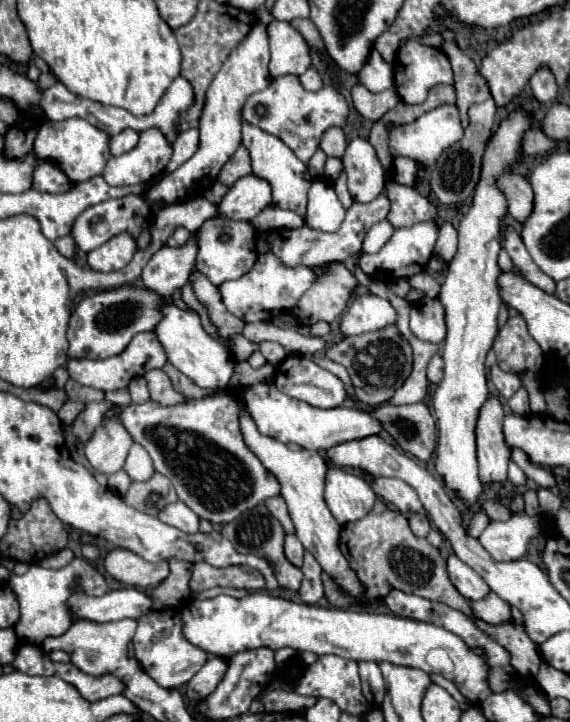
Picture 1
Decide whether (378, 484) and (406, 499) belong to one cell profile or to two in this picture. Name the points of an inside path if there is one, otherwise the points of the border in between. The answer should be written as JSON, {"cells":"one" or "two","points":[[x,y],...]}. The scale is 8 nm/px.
{"cells":"one","points":[[382,490]]}

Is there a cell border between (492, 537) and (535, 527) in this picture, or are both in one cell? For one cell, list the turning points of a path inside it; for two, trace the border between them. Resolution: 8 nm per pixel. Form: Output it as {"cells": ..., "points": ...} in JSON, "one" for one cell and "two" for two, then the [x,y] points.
{"cells":"one","points":[[493,535]]}

